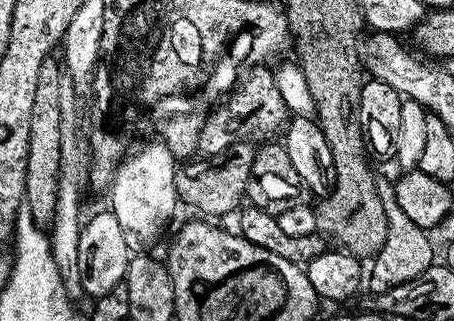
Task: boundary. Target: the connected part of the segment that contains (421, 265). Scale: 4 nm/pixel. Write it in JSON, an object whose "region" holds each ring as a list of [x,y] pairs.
{"region":[[[378,182],[378,197],[382,197],[382,209],[386,209],[386,241],[382,249],[371,260],[372,268],[366,271],[366,287],[372,295],[386,293],[386,289],[394,289],[394,285],[402,285],[402,281],[417,279],[426,269],[434,265],[434,252],[429,239],[429,232],[423,227],[414,225],[410,217],[398,205],[396,189],[391,182]]]}

